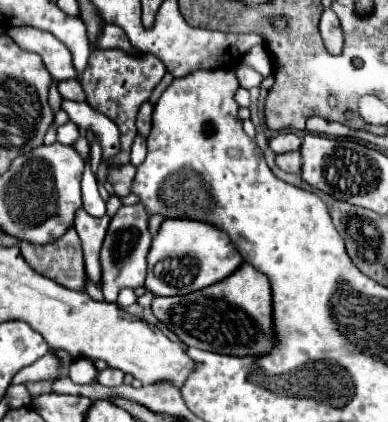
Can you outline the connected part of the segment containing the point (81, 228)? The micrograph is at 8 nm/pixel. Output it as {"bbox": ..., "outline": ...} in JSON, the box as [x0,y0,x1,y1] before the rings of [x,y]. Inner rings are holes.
{"bbox":[74,208,110,284],"outline":[[[84,208],[76,210],[74,218],[74,228],[82,240],[82,250],[84,250],[84,262],[86,262],[86,274],[94,284],[100,284],[100,264],[98,264],[98,254],[100,254],[100,244],[104,240],[104,232],[110,224],[110,216],[94,218],[90,216]]]}

